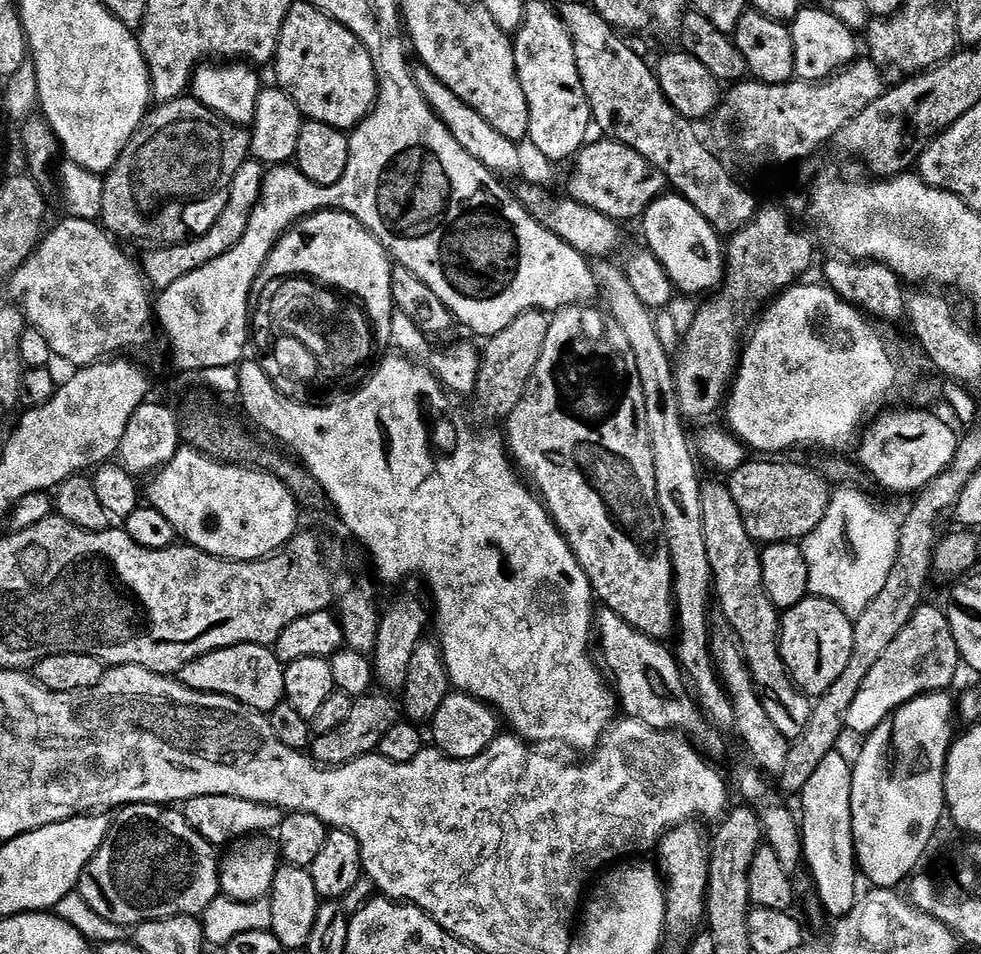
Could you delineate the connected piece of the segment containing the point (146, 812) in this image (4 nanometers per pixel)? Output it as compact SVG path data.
M129 804L126 810L119 813L119 816L120 829L118 829L117 832L115 829L115 831L109 835L108 839L105 840L104 844L96 851L94 858L88 864L87 872L82 874L78 885L78 892L82 898L106 919L125 926L137 926L146 923L148 920L170 919L175 916L203 917L207 907L214 902L217 896L221 895L220 860L218 859L218 852L214 845L192 828L190 822L184 817L183 811L177 810L172 806L165 806L163 804Z

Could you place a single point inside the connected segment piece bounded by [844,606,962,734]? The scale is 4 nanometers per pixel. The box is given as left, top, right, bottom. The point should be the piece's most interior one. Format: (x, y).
(924, 657)

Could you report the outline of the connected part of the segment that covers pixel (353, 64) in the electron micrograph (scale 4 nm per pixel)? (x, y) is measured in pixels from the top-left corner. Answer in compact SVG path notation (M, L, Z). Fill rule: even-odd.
M296 2L285 18L280 43L276 45L275 68L280 79L277 80L279 87L292 97L308 120L317 120L341 130L352 130L376 107L375 68L366 46L346 26L305 2Z

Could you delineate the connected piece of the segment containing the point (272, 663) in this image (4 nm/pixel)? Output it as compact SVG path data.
M239 644L238 647L223 648L196 659L178 673L178 679L188 688L228 696L239 701L240 704L247 705L248 708L268 714L283 701L284 669L283 661L271 647L260 644Z

